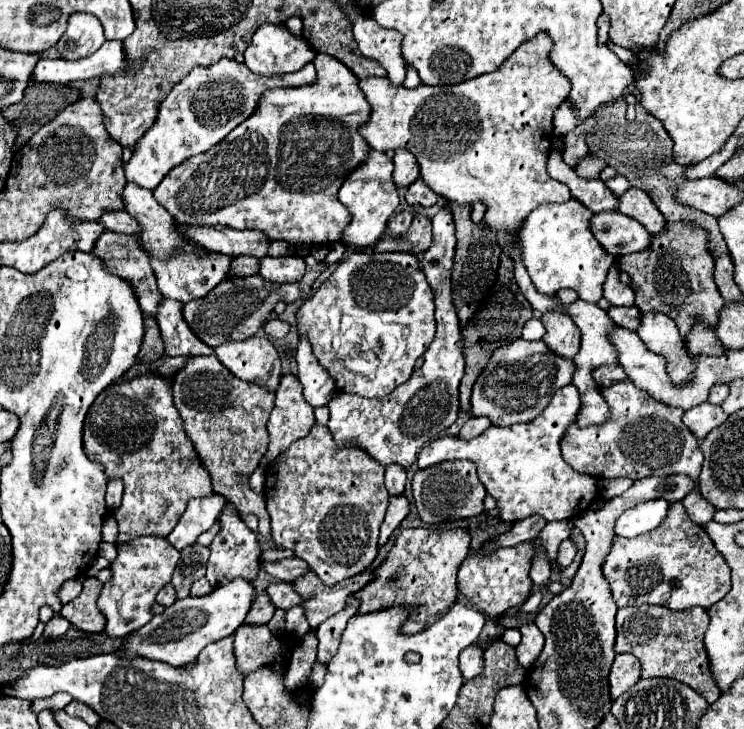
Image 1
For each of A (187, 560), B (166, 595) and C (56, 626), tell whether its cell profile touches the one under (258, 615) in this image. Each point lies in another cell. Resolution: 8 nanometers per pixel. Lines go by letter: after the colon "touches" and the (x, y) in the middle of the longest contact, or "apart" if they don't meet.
A: apart
B: apart
C: apart

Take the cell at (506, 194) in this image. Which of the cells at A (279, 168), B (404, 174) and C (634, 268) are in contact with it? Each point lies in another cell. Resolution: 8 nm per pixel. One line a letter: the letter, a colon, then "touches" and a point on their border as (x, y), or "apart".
A: touches (368, 115)
B: touches (414, 156)
C: apart

